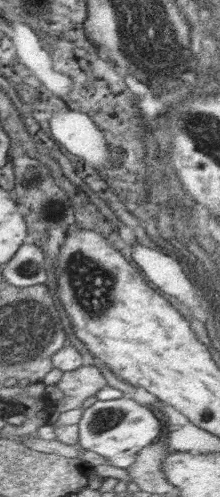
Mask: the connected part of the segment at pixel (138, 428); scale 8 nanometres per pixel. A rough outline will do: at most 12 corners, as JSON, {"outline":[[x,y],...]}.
{"outline":[[99,400],[77,424],[78,447],[127,469],[161,434],[152,408]]}

